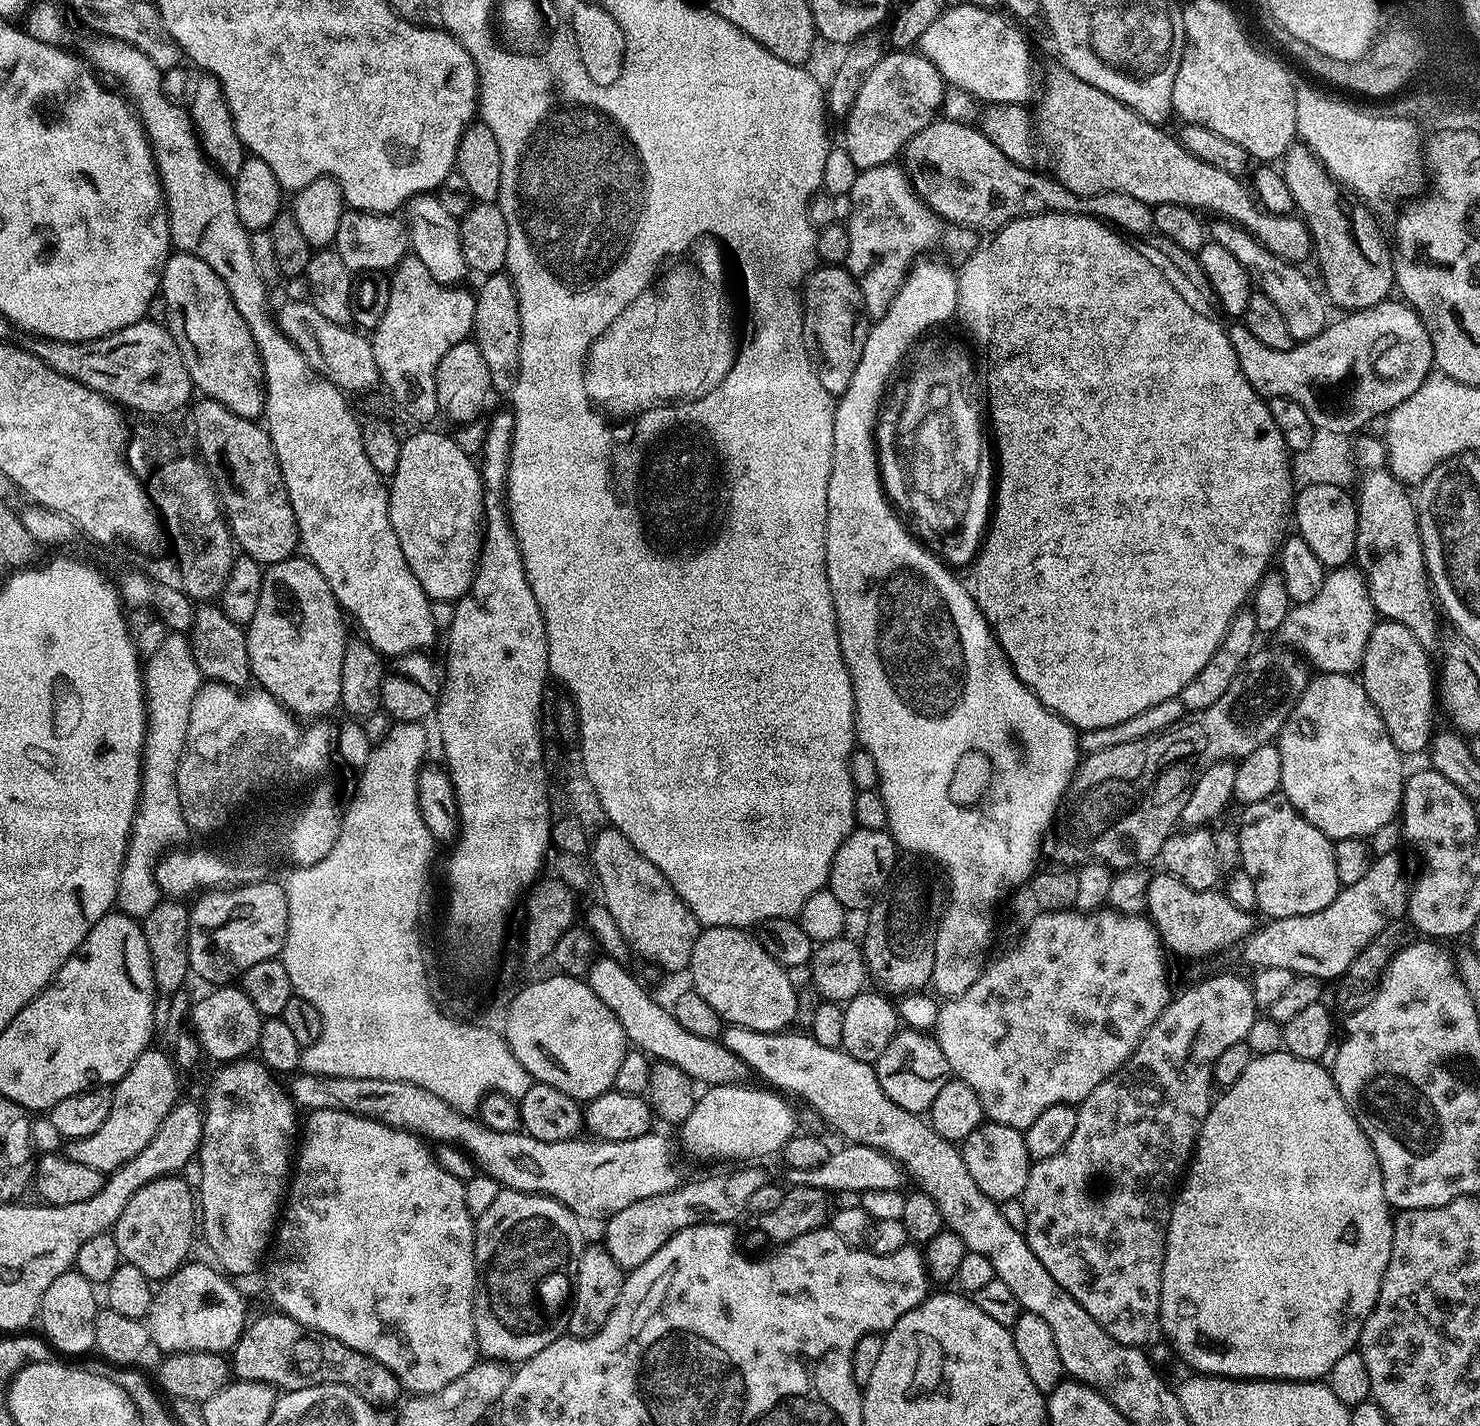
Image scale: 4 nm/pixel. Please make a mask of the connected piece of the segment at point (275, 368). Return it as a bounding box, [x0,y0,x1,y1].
[76,35,438,658]

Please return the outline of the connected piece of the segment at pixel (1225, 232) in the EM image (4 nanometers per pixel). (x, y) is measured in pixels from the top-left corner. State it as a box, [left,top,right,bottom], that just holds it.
[1210,218,1330,342]

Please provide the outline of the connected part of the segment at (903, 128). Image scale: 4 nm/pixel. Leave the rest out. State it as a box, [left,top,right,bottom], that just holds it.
[842,50,946,170]

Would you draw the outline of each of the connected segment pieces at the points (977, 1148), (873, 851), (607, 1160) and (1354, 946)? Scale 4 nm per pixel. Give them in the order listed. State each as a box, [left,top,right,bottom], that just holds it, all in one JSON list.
[[960,1122,1030,1202],[826,828,898,910],[290,1074,678,1221],[1243,852,1410,982]]

